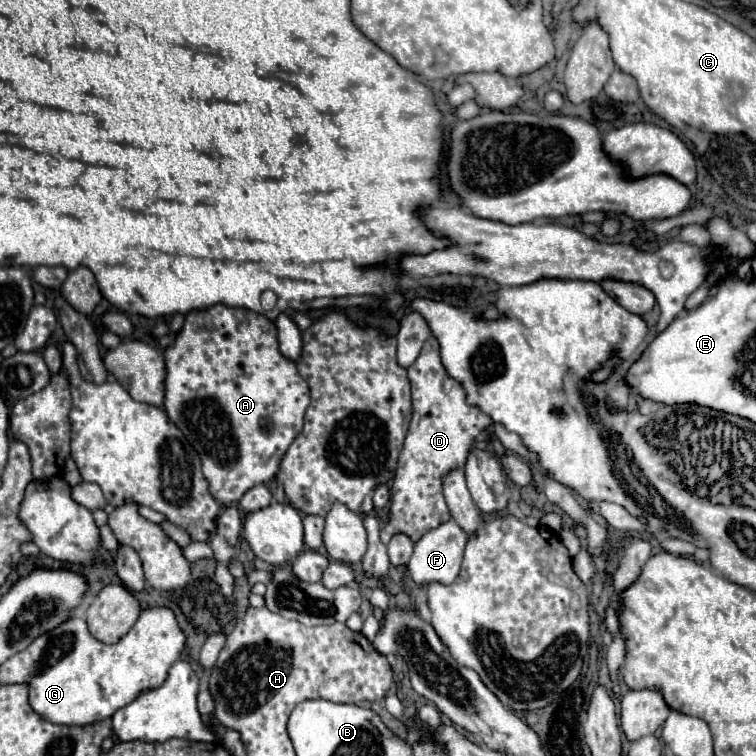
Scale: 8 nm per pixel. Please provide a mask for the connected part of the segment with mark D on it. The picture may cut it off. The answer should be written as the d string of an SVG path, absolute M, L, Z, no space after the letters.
M434 337L424 343L422 353L408 367L408 379L412 385L414 415L390 489L390 523L386 523L380 533L384 543L388 543L396 533L406 533L412 541L418 541L428 529L450 519L450 509L442 497L442 477L452 469L464 467L476 437L492 423L486 413L466 401L462 385L446 373L440 361L440 345Z

